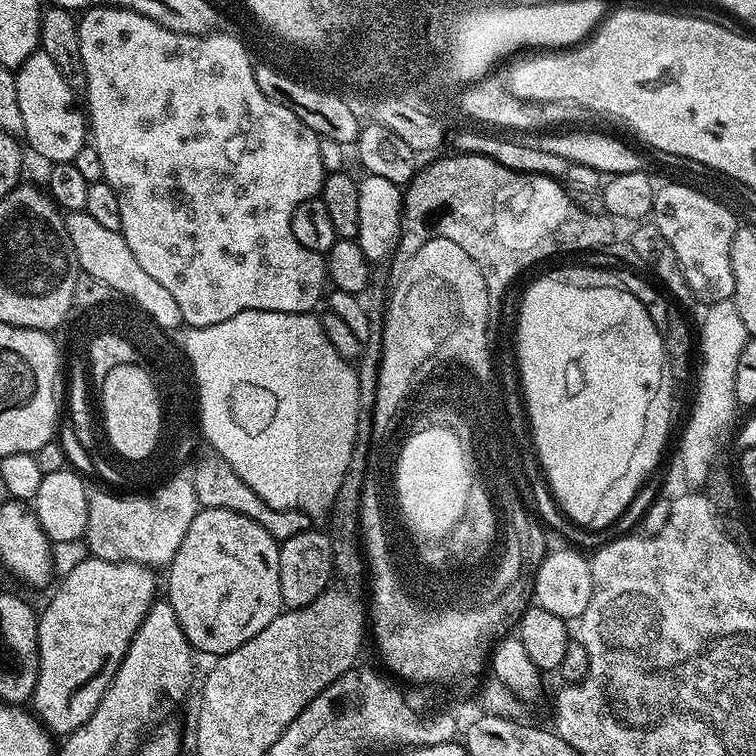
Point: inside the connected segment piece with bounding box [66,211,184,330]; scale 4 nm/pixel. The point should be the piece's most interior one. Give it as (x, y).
(103, 254)

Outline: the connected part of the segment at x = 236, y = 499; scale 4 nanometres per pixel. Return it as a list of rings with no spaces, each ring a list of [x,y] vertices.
[[[215,454],[207,455],[202,457],[197,462],[196,469],[190,472],[196,503],[200,508],[234,510],[238,514],[258,522],[258,526],[262,526],[262,530],[266,530],[266,534],[273,536],[277,542],[294,538],[294,534],[313,531],[314,520],[308,513],[302,510],[280,510],[270,506],[265,499],[254,494],[254,490],[250,490],[250,486],[246,486],[246,482],[242,482],[242,478],[238,478],[238,474],[234,474],[230,462],[226,462],[221,456]]]

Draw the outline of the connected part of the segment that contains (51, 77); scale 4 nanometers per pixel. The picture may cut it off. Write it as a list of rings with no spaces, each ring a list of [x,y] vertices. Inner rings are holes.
[[[37,50],[26,58],[21,68],[15,69],[18,86],[18,106],[22,109],[24,123],[23,139],[41,156],[52,164],[75,161],[78,150],[86,143],[86,116],[76,105],[69,77],[55,65],[49,54]]]

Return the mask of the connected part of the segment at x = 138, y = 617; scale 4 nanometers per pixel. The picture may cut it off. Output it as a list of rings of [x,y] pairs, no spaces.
[[[87,558],[80,560],[64,576],[56,593],[48,600],[44,612],[39,613],[38,654],[40,669],[36,689],[30,701],[40,723],[53,734],[67,734],[78,730],[94,714],[102,702],[138,626],[142,626],[144,615],[157,599],[156,576],[151,567],[138,562],[110,562]]]

